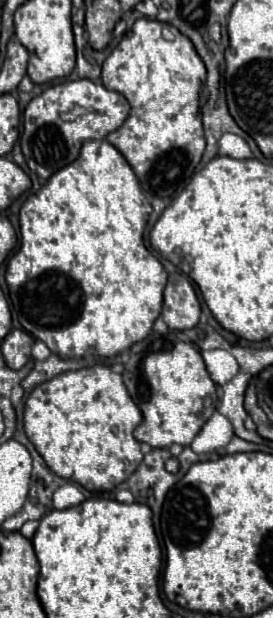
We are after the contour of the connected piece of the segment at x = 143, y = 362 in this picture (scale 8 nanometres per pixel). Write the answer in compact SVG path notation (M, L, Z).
M151 333L129 349L129 361L123 371L125 387L143 413L143 423L135 429L135 439L157 449L169 449L173 443L187 447L217 405L217 387L207 373L201 351L181 341L175 333Z

